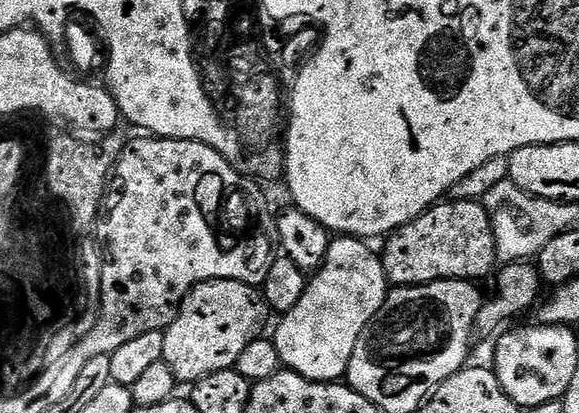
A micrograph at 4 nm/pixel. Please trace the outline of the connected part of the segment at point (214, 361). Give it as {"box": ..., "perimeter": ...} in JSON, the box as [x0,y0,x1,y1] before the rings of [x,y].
{"box":[163,279,261,385],"perimeter":[[[208,279],[196,284],[180,302],[174,321],[164,331],[163,363],[185,385],[197,383],[210,373],[235,368],[242,349],[257,338],[261,303],[257,288],[242,281]]]}

